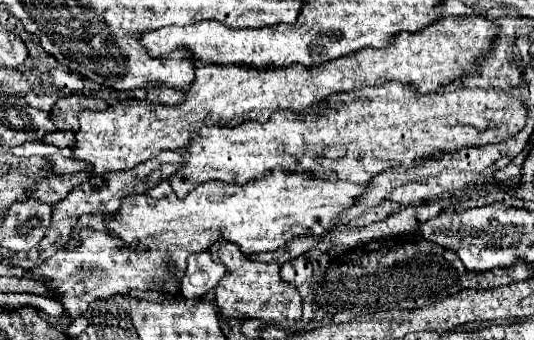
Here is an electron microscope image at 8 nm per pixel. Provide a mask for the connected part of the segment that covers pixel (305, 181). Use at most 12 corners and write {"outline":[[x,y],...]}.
{"outline":[[281,169],[129,195],[27,279],[65,313],[179,293],[191,253],[323,235],[365,193]]}

